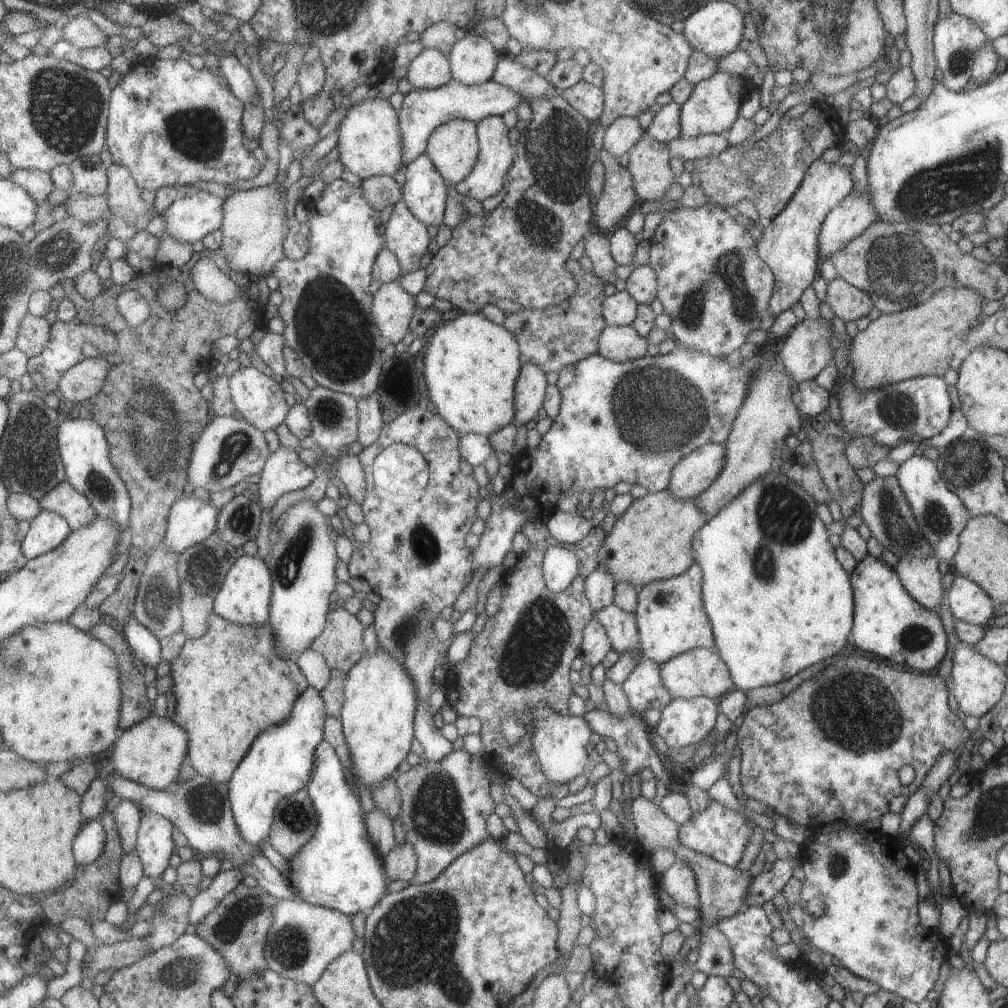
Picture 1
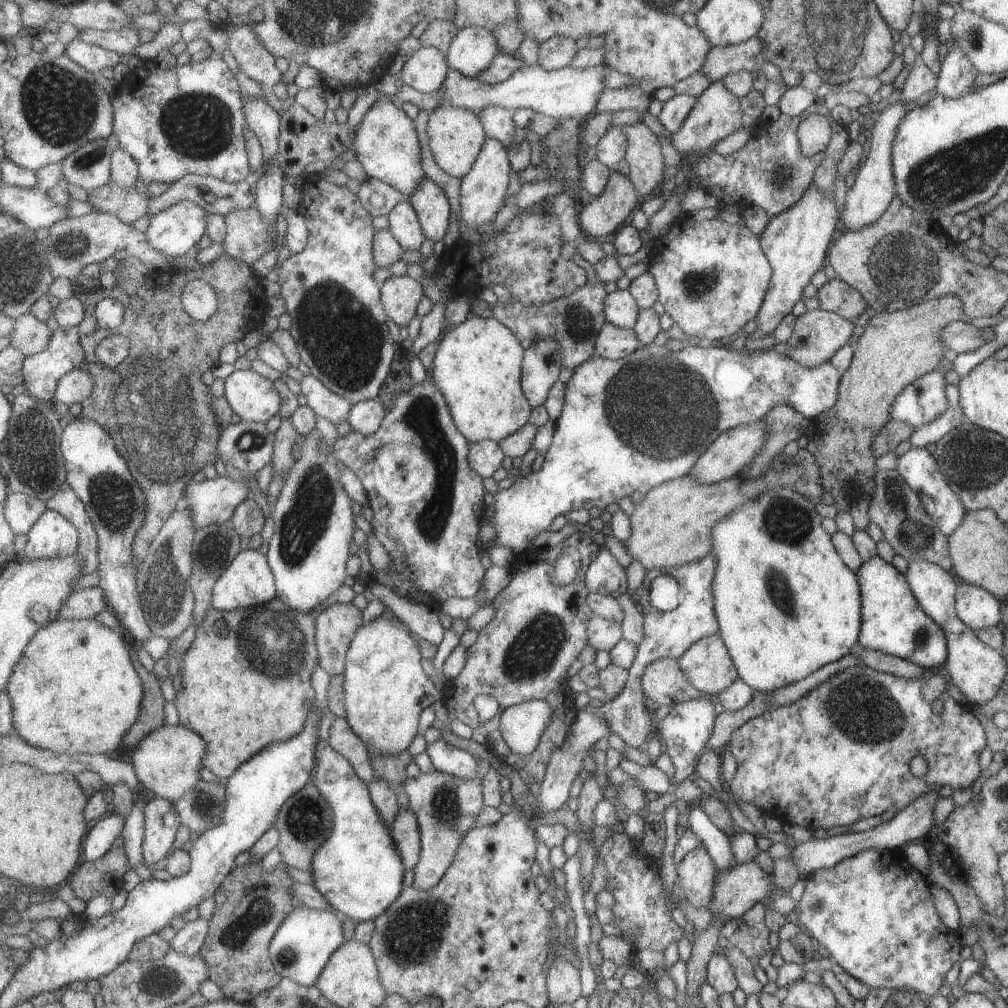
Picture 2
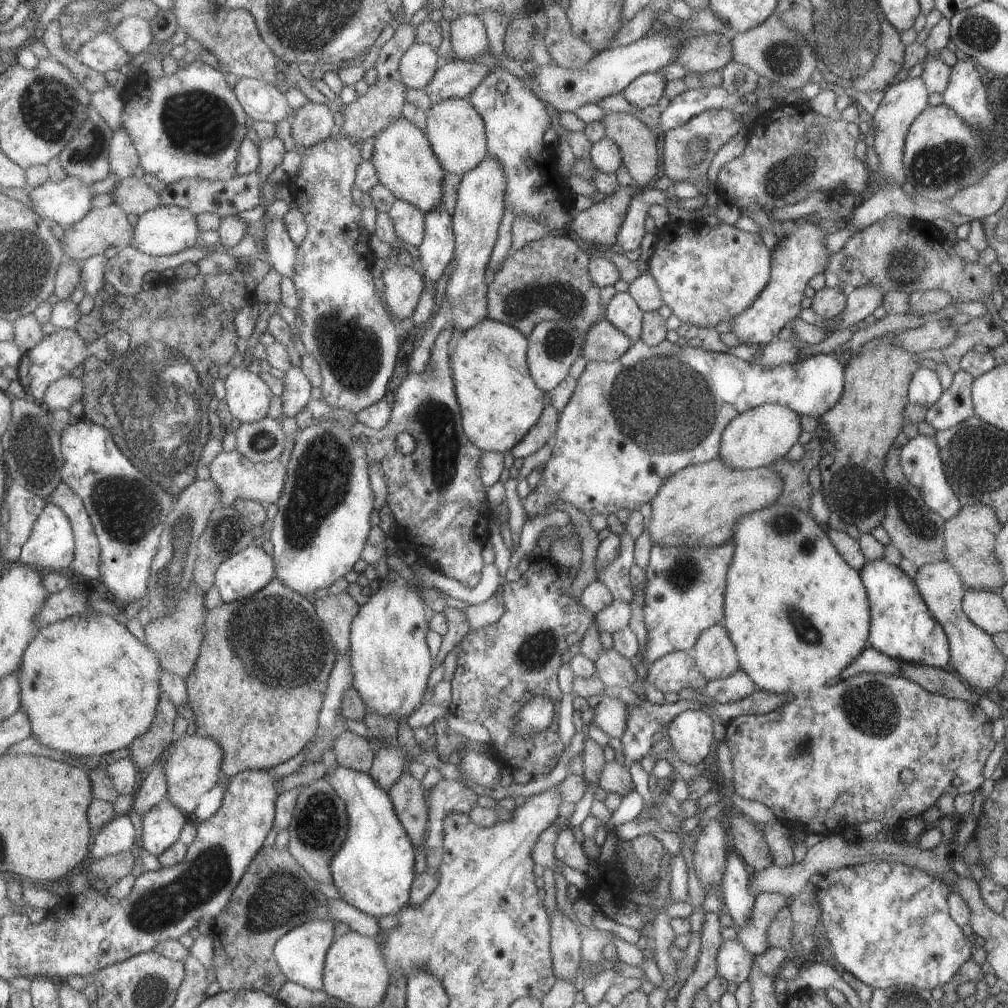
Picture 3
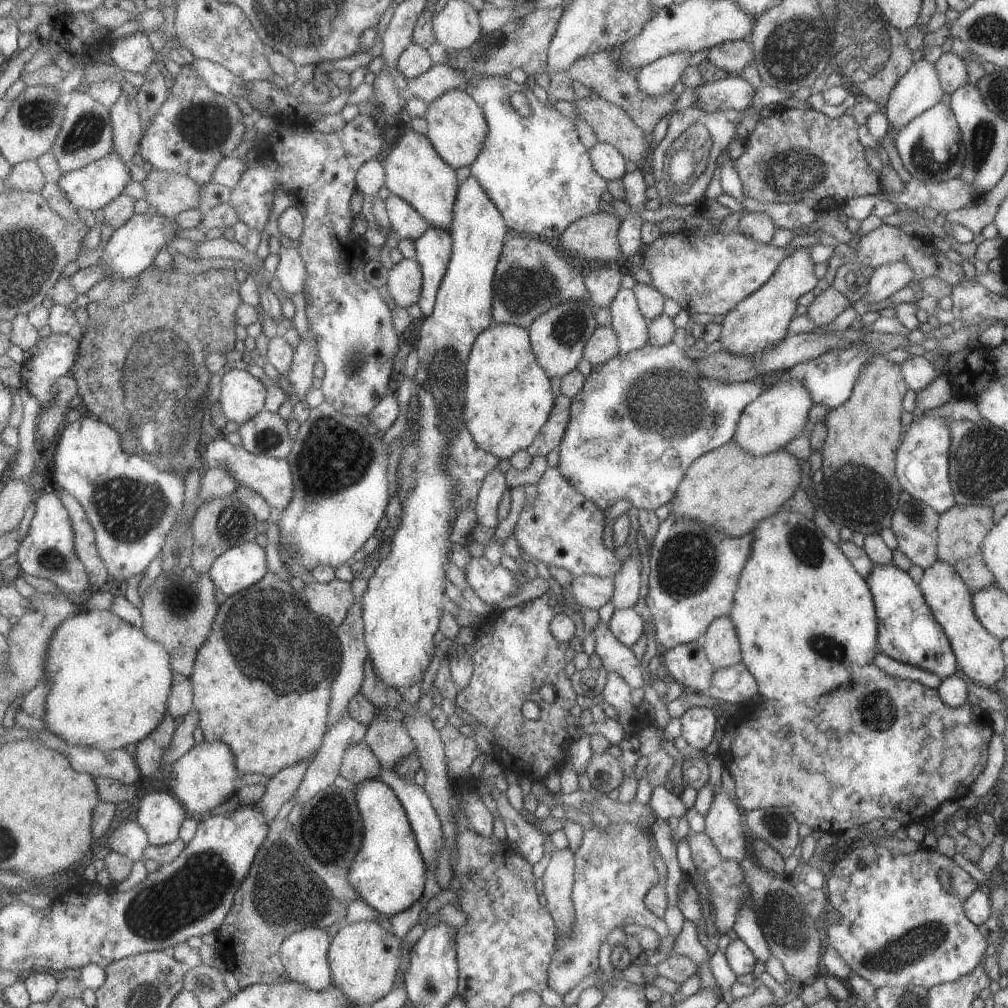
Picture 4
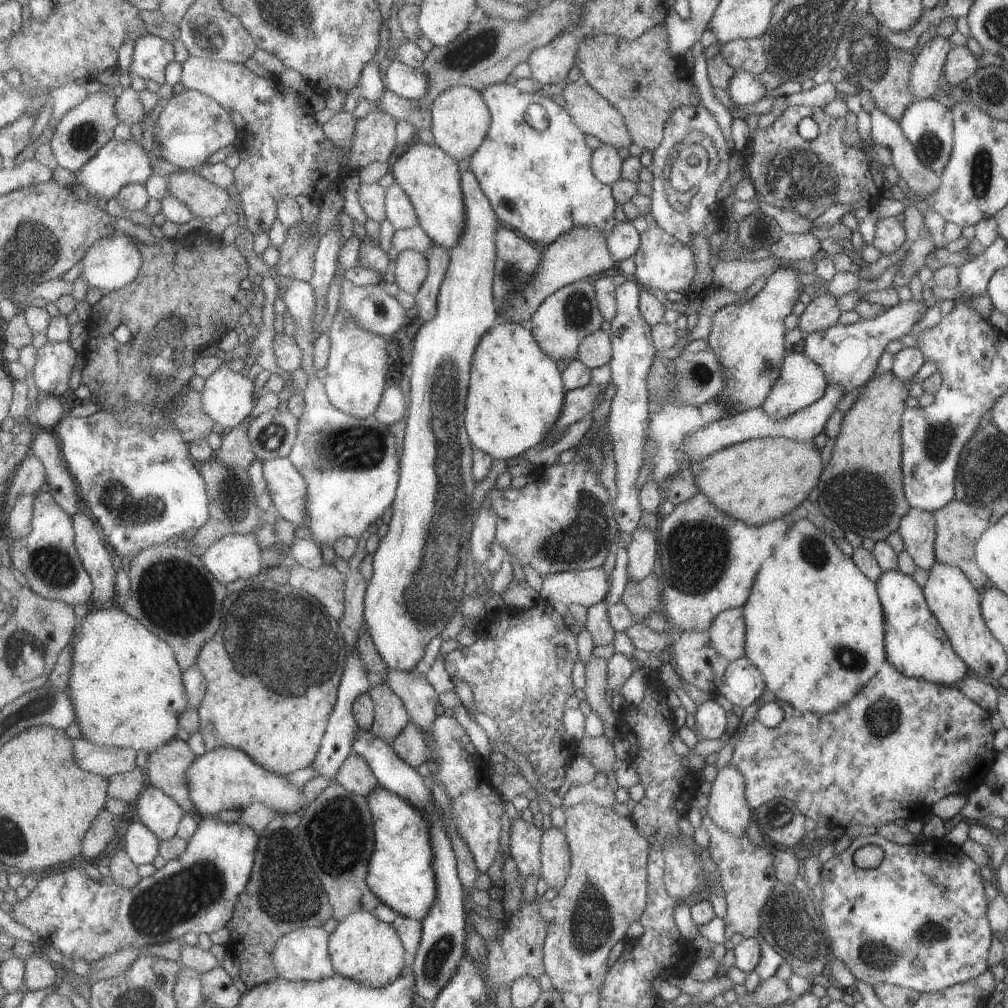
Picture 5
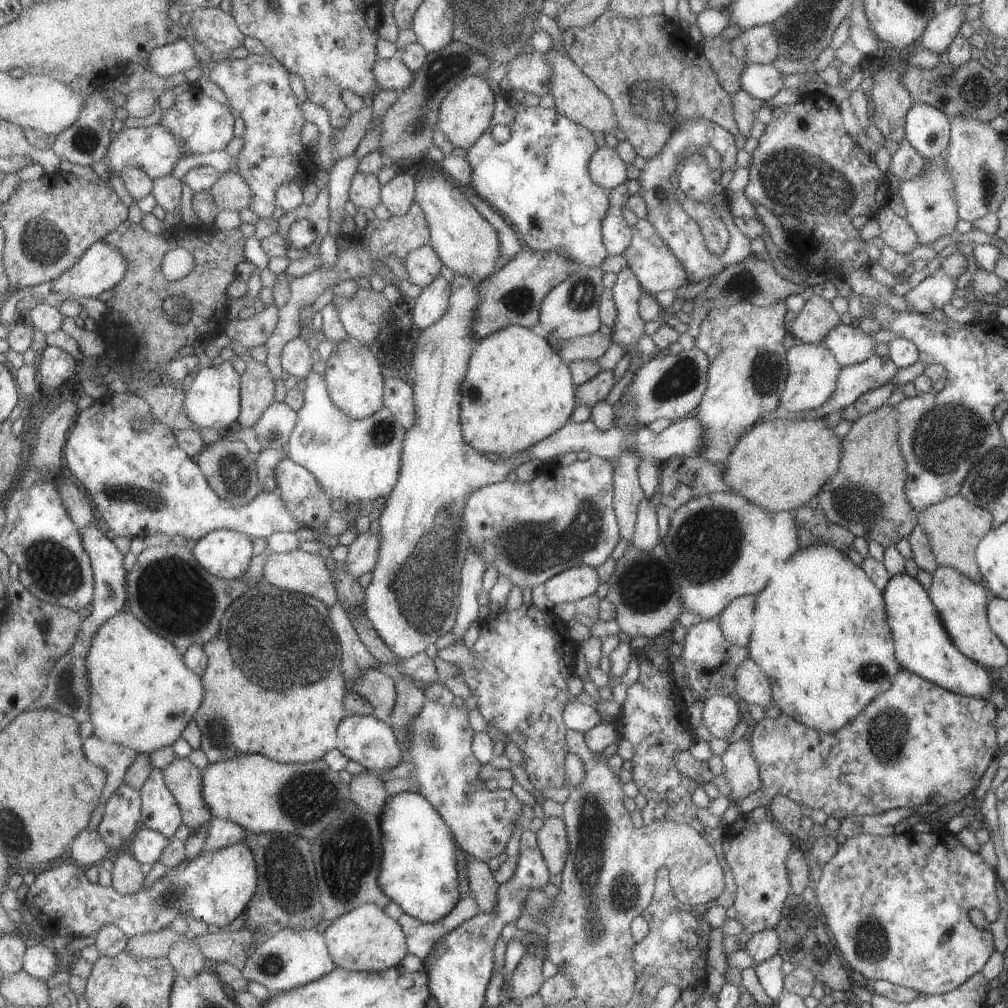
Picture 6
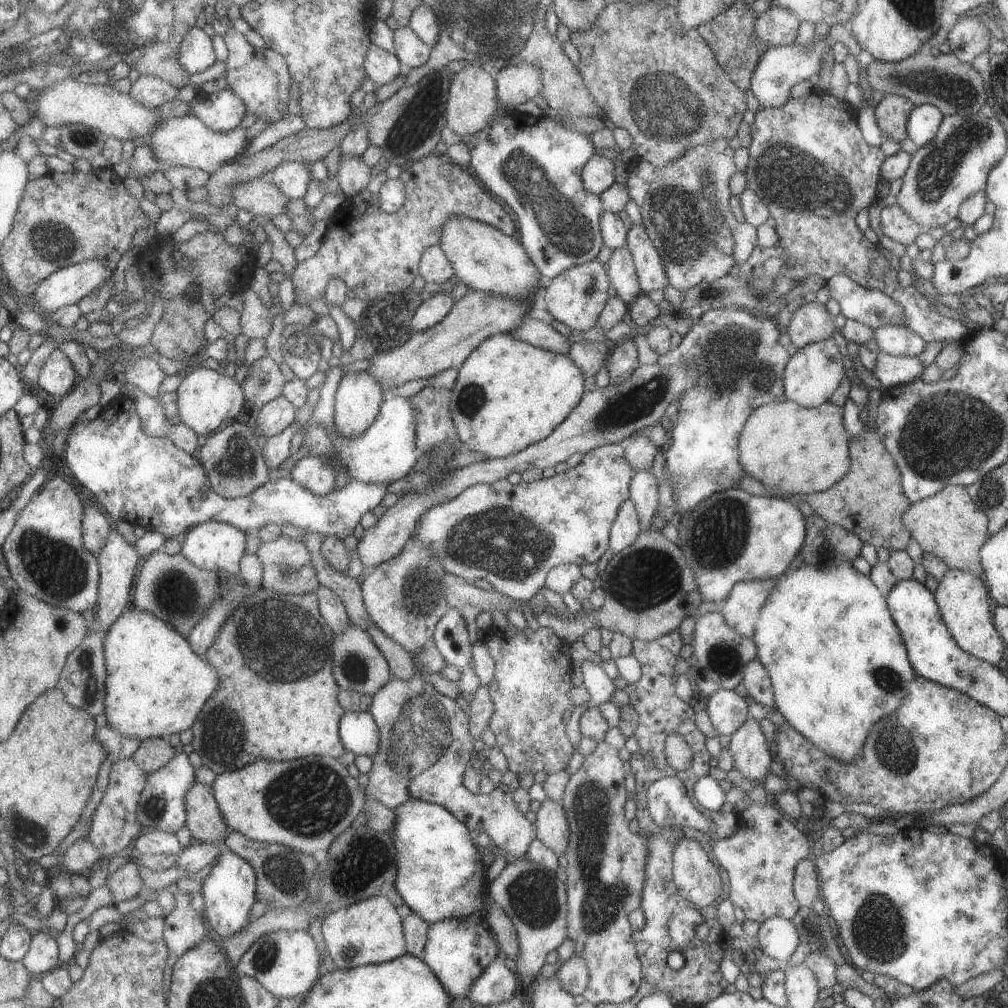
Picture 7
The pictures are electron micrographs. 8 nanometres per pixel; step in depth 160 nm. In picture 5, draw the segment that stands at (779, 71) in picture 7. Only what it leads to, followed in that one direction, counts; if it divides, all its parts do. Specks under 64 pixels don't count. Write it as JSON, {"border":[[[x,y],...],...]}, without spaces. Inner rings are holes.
{"border":[[[736,71],[727,82],[724,92],[729,94],[729,98],[733,98],[733,104],[743,106],[759,101],[770,92],[770,89],[757,78],[757,75]]]}

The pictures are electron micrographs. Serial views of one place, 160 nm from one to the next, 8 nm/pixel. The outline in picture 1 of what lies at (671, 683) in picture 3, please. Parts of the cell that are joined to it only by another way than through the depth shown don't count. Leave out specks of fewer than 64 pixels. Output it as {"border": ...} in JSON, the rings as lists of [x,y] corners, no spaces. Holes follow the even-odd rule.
{"border":[[[641,659],[631,674],[621,684],[630,708],[641,715],[647,709],[661,711],[671,700],[669,690],[661,682],[659,665],[654,661]]]}

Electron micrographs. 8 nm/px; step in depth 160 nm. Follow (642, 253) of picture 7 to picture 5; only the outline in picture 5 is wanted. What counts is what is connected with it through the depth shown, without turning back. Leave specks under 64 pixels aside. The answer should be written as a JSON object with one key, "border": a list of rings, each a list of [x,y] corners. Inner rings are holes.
{"border":[[[650,223],[647,230],[639,233],[639,248],[633,254],[635,261],[635,272],[632,276],[642,289],[669,292],[670,290],[682,293],[684,297],[685,288],[689,288],[695,276],[695,258],[693,258],[692,247],[683,246],[670,234],[661,230],[659,226]]]}

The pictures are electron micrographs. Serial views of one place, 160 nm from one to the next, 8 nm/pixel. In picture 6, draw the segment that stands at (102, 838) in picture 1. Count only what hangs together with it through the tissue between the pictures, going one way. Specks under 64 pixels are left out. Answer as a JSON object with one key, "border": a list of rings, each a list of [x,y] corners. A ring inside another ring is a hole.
{"border":[[[142,825],[138,834],[132,841],[130,848],[131,853],[142,864],[151,864],[158,862],[170,846],[171,838],[167,838],[159,830],[154,830]]]}

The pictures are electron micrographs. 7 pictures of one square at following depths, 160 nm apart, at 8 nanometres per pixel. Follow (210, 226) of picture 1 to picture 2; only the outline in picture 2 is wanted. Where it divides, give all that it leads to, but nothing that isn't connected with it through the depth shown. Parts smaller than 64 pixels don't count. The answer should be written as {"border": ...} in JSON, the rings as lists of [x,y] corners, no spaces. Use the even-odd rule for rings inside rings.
{"border":[[[181,201],[151,217],[145,234],[162,253],[183,256],[205,236],[209,215],[196,202]]]}

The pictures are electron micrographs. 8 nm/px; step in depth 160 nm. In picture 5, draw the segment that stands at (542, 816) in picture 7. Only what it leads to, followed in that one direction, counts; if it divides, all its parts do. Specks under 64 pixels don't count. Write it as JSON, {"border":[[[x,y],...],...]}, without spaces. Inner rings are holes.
{"border":[[[554,827],[545,830],[541,850],[542,879],[547,883],[548,888],[559,893],[567,878],[567,870],[569,870],[569,850],[563,830]]]}

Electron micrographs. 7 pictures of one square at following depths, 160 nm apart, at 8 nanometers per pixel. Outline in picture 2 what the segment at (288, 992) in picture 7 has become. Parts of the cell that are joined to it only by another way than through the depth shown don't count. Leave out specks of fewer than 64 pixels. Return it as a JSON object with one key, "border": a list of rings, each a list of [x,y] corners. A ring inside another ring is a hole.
{"border":[[[305,905],[290,912],[270,946],[275,968],[282,978],[292,978],[305,986],[315,986],[333,954],[347,942],[343,934],[343,920],[343,916],[331,909],[319,910]]]}

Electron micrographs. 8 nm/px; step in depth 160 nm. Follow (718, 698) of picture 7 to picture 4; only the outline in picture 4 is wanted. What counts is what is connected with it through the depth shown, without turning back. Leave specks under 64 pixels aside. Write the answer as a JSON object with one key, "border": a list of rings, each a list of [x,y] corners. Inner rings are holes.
{"border":[[[699,706],[689,708],[679,720],[680,736],[685,738],[685,742],[693,749],[702,751],[713,740],[717,716],[711,708]]]}

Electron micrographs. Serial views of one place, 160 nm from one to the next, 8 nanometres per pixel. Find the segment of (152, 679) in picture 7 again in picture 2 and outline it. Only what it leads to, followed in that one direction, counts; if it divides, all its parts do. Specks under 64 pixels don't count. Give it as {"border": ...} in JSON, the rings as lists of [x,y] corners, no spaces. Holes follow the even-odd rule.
{"border":[[[56,618],[35,633],[26,652],[14,666],[5,690],[13,702],[16,734],[32,747],[52,750],[58,755],[109,755],[119,751],[125,744],[124,734],[139,718],[144,695],[143,681],[132,663],[125,636],[123,630],[113,632],[95,619]]]}

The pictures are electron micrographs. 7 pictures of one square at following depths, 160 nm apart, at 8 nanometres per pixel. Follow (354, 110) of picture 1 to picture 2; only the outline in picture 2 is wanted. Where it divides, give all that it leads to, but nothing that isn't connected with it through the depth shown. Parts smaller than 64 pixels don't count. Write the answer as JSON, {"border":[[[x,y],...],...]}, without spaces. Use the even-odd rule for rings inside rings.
{"border":[[[380,94],[379,100],[368,109],[356,132],[356,160],[362,164],[368,177],[383,180],[410,197],[426,178],[421,164],[419,132],[406,110],[397,108],[391,102],[391,96],[384,95]]]}

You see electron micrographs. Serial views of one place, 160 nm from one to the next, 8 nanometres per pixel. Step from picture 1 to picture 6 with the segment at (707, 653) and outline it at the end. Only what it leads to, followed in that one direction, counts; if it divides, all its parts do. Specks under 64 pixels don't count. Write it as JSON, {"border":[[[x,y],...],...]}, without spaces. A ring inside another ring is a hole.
{"border":[[[739,596],[731,600],[719,614],[719,629],[723,638],[735,646],[746,648],[754,624],[755,596]]]}

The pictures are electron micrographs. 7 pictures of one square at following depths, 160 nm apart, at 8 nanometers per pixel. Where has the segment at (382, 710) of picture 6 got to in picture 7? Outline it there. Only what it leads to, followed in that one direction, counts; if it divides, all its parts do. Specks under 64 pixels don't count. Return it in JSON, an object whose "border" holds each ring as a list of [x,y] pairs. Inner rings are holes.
{"border":[[[353,622],[347,626],[347,630],[334,632],[332,635],[334,674],[339,687],[375,697],[387,682],[391,682],[392,671],[386,656],[379,650],[367,630],[355,626]]]}

